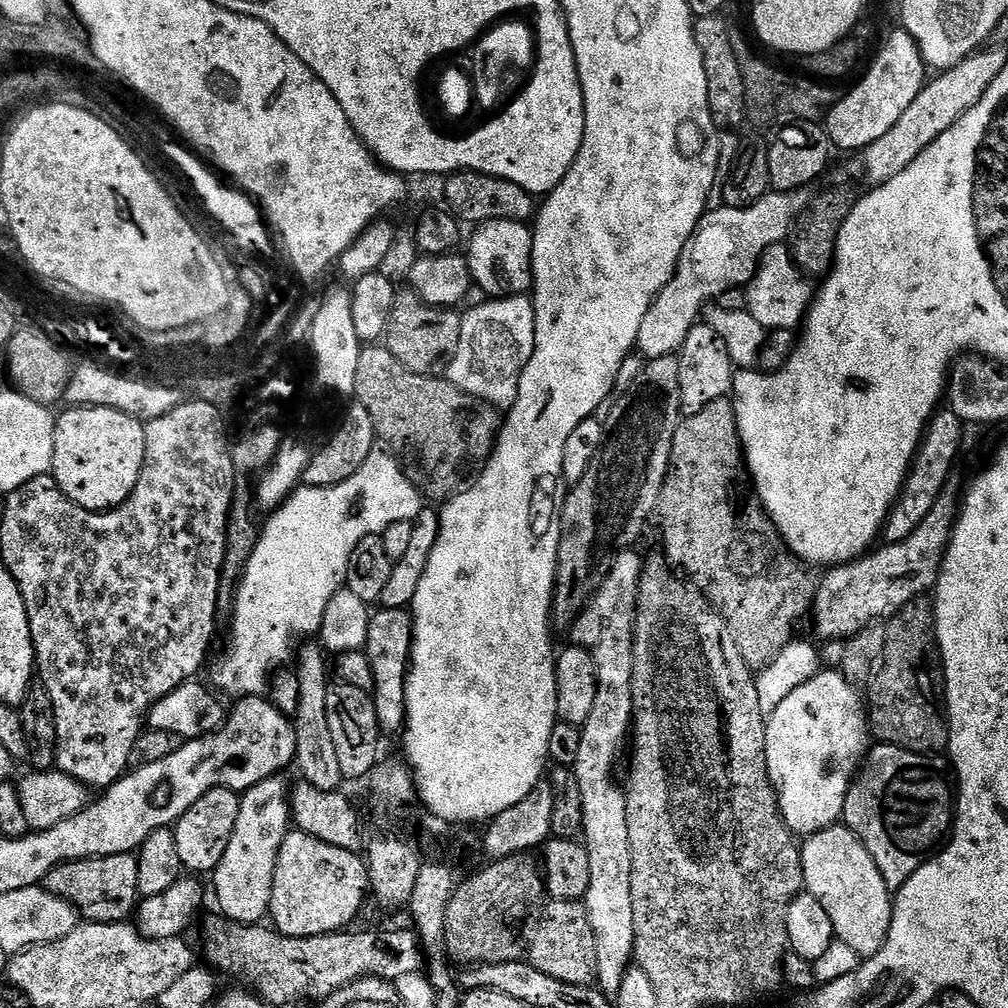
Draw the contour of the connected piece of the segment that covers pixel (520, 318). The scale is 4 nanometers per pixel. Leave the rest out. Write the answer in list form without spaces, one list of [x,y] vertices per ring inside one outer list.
[[[527,295],[488,298],[483,302],[485,304],[463,313],[462,338],[446,376],[455,388],[477,400],[511,406],[518,394],[520,372],[534,354],[534,306]]]

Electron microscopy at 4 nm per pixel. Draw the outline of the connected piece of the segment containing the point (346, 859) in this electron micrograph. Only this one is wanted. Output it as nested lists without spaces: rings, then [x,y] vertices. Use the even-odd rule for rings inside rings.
[[[292,830],[282,842],[278,850],[278,862],[274,866],[270,920],[273,920],[271,923],[275,931],[284,936],[325,936],[331,932],[342,932],[359,914],[364,895],[369,895],[369,892],[368,866],[357,853],[330,846],[305,832]]]

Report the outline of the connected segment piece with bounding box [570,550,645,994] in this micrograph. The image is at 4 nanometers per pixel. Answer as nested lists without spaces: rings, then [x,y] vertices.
[[[629,550],[620,552],[618,558],[614,558],[614,562],[610,566],[610,574],[606,574],[606,578],[602,582],[602,586],[592,596],[592,600],[584,608],[584,612],[580,615],[579,620],[573,622],[570,629],[572,635],[571,643],[575,647],[586,650],[590,654],[590,658],[594,658],[594,666],[596,667],[596,677],[598,678],[598,694],[594,694],[594,707],[590,709],[590,718],[586,718],[586,722],[580,728],[581,745],[578,749],[577,762],[574,767],[578,787],[582,794],[582,814],[584,815],[584,827],[582,831],[582,840],[590,854],[590,890],[583,898],[584,908],[588,912],[590,918],[590,926],[596,935],[598,942],[598,970],[596,971],[596,984],[598,988],[607,994],[616,994],[619,987],[622,986],[622,980],[627,974],[630,965],[634,960],[634,949],[636,943],[634,942],[634,906],[632,905],[632,895],[630,894],[630,874],[632,873],[632,859],[630,858],[630,834],[626,830],[626,792],[623,787],[620,788],[612,781],[612,767],[616,764],[616,759],[620,756],[620,751],[625,751],[626,741],[630,736],[630,729],[632,726],[632,671],[634,670],[634,654],[632,653],[632,635],[636,629],[636,599],[638,598],[638,586],[642,578],[642,570],[644,569],[645,557],[639,556],[636,550]]]

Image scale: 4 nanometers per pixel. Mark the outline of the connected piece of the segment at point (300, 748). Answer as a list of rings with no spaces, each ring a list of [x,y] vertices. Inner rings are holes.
[[[301,643],[294,656],[294,671],[298,674],[298,710],[294,717],[295,767],[297,769],[300,767],[299,775],[306,782],[310,782],[310,786],[318,786],[318,790],[323,792],[337,791],[345,783],[345,779],[342,766],[338,762],[338,750],[334,746],[334,734],[330,731],[330,721],[326,718],[326,694],[330,687],[329,653],[319,643]]]

